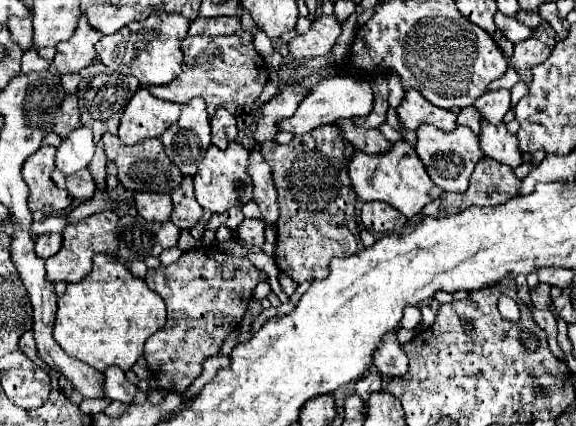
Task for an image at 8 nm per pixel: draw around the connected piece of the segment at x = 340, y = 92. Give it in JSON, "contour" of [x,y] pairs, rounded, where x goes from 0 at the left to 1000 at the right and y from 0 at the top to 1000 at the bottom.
{"contour":[[[583,178],[576,188],[559,188],[549,202],[542,202],[538,221],[524,235],[514,268],[500,282],[483,286],[483,305],[503,310],[507,319],[524,319],[538,305],[545,305],[556,291],[580,291],[590,277],[615,277],[615,272],[635,272],[646,258],[646,207],[639,192],[618,188],[611,178]]]}

